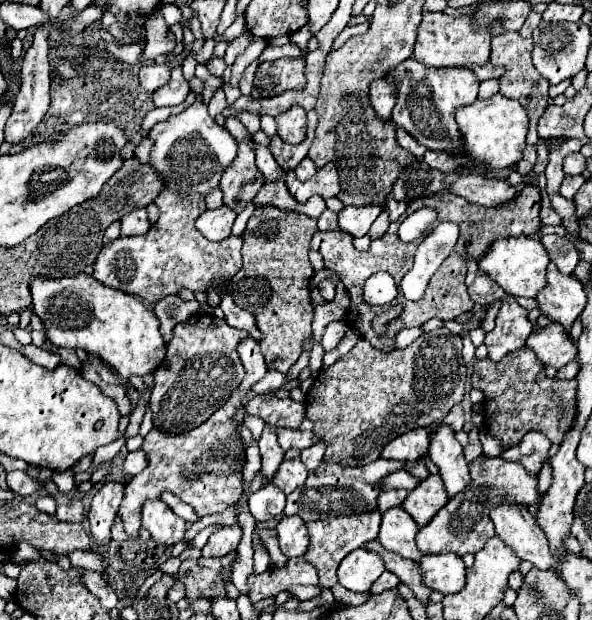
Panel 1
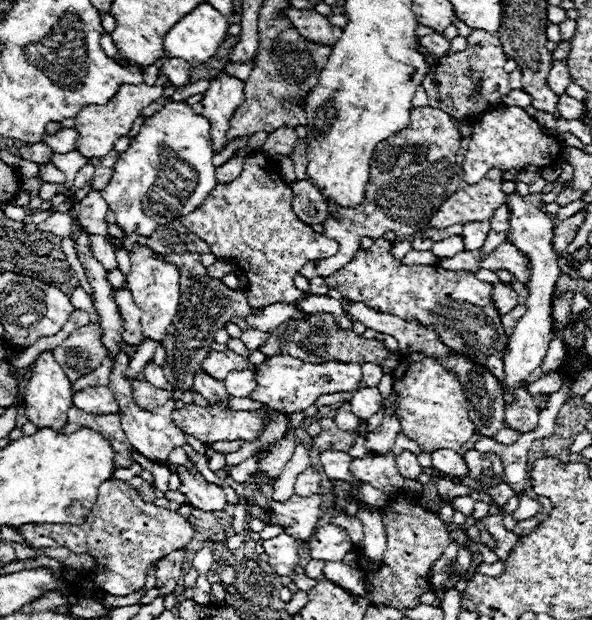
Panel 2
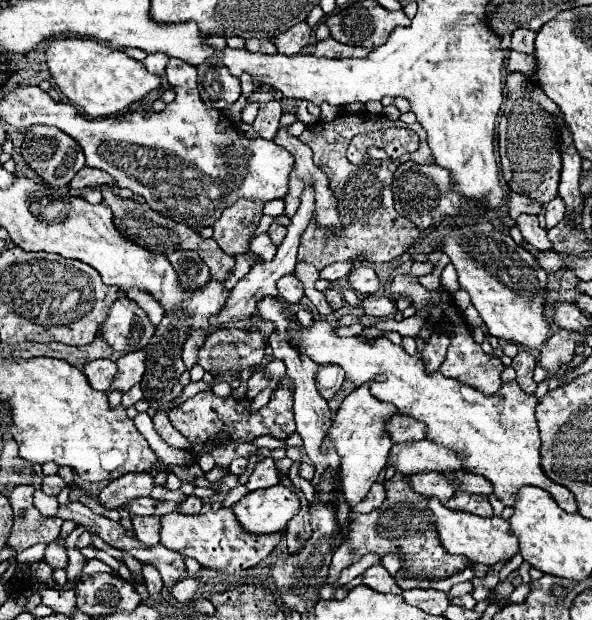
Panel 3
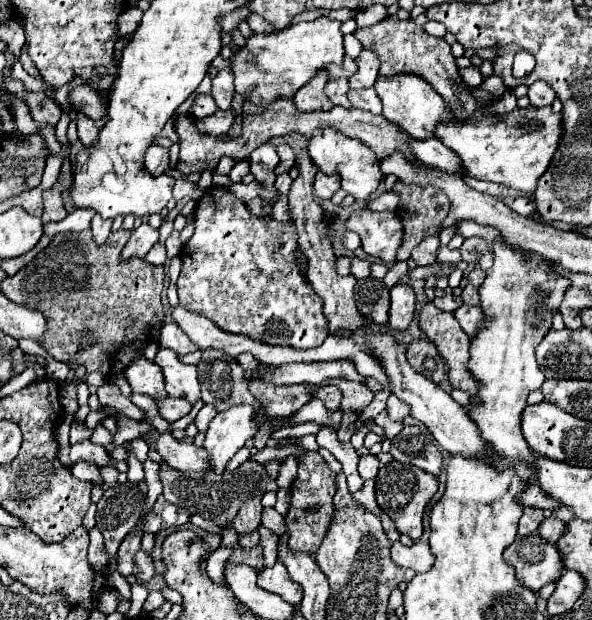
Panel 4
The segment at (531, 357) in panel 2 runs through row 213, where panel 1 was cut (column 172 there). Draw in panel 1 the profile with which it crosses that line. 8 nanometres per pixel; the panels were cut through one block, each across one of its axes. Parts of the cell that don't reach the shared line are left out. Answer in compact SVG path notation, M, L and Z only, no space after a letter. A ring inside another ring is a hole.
M160 498L144 502L142 526L152 534L156 542L166 546L184 540L184 532L186 532L186 522L180 516L176 516L168 508L168 504L164 504Z

